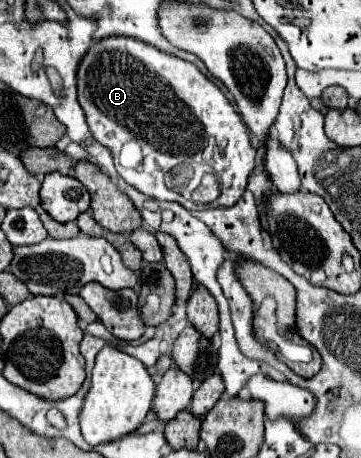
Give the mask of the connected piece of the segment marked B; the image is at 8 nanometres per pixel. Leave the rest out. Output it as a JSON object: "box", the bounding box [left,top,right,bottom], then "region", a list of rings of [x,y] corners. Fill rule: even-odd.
{"box":[77,36,255,210],"region":[[[109,36],[95,42],[77,68],[77,98],[87,116],[87,124],[93,136],[111,150],[115,168],[119,176],[141,194],[155,198],[155,200],[175,200],[187,210],[207,210],[207,208],[221,208],[233,206],[245,192],[247,178],[255,168],[255,148],[251,146],[247,126],[243,118],[235,112],[229,104],[225,94],[205,78],[191,62],[179,60],[169,56],[155,46],[143,44],[139,40],[127,36]],[[207,146],[213,146],[213,156],[209,164],[219,176],[221,194],[211,204],[197,204],[193,200],[183,198],[181,194],[169,190],[165,186],[165,176],[171,172],[173,166],[181,164],[183,158],[201,156]]]}

